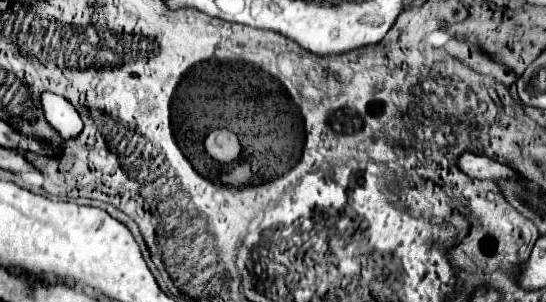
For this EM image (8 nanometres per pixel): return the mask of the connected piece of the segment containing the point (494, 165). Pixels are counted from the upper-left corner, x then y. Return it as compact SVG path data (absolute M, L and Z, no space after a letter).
M463 152L457 158L457 166L461 172L465 172L471 178L479 180L497 180L497 178L517 178L517 174L507 168L505 164L499 164L483 154L473 154L473 152Z

